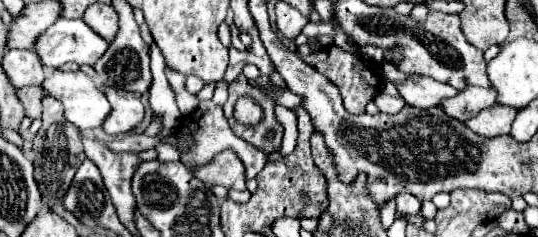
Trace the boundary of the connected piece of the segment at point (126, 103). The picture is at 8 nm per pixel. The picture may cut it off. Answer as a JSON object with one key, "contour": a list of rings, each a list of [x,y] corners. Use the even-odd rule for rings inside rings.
{"contour":[[[104,88],[104,92],[112,106],[112,112],[108,114],[108,118],[104,122],[106,134],[110,134],[110,136],[128,134],[144,120],[144,104],[138,94],[114,90],[114,88]]]}

